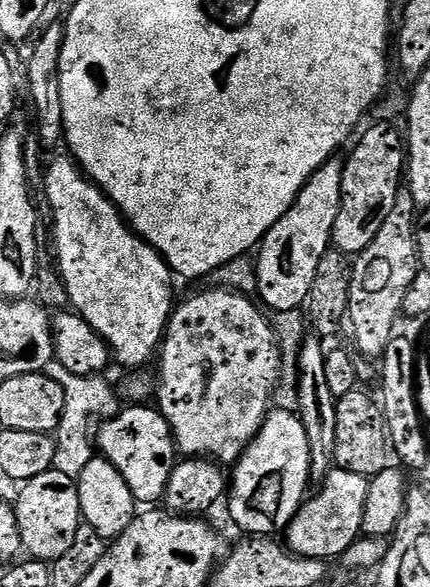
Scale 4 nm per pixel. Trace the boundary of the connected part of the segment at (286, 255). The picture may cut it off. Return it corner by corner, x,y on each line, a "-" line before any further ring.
340,157
324,162
307,180
289,211
266,232
255,261
257,294
266,307
270,306
270,311
301,310
308,303
319,260
331,249
335,216
339,216
339,204
343,200
344,171
345,163

